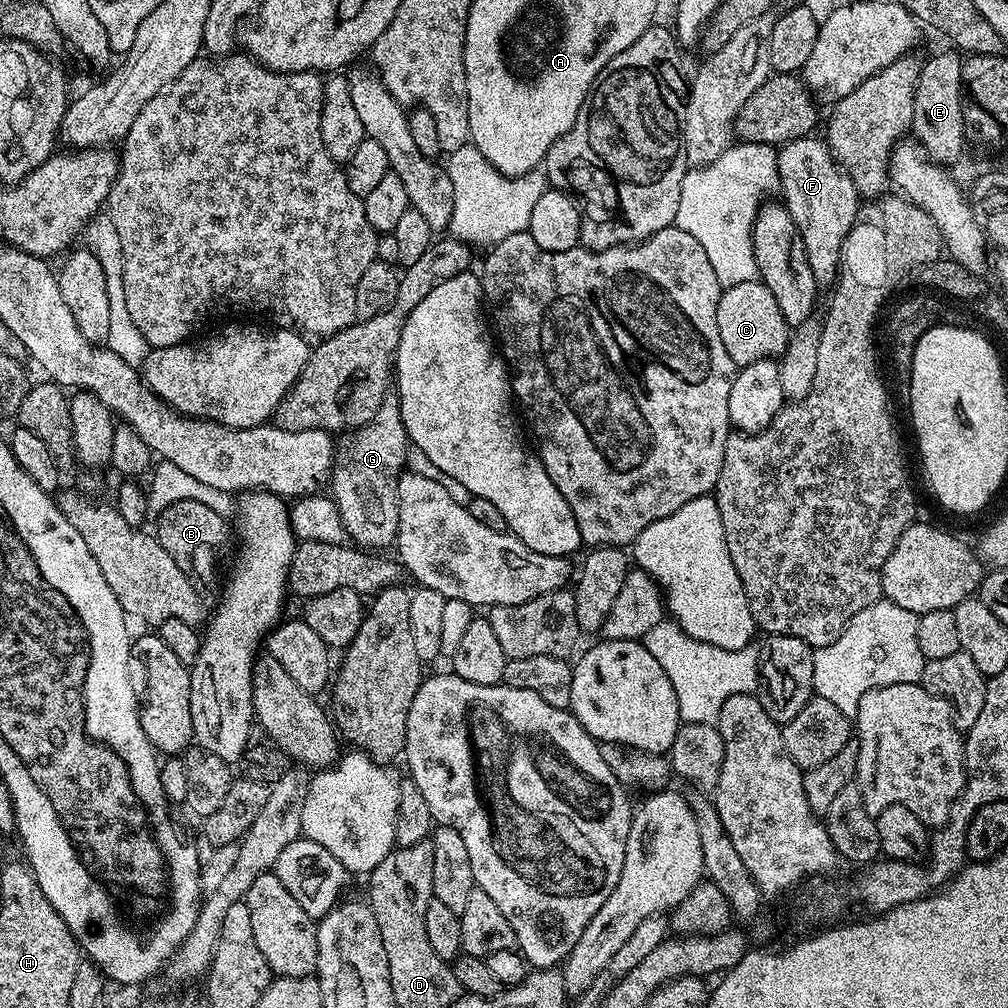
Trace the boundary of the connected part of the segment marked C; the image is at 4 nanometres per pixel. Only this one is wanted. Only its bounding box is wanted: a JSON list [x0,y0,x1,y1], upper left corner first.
[718,279,790,366]

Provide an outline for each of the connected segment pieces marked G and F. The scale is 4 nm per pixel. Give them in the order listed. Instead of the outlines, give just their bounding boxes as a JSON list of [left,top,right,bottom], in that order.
[[330,394,410,550],[776,134,862,286]]

